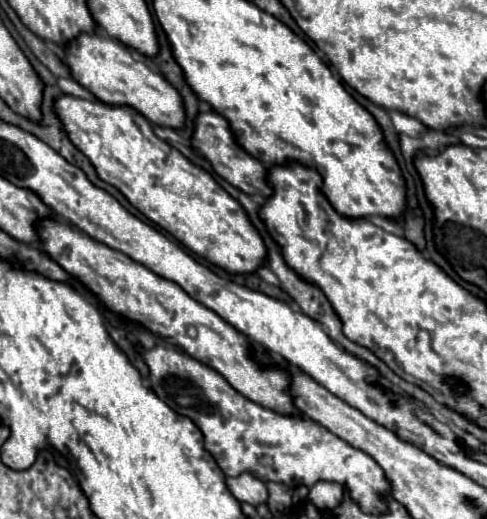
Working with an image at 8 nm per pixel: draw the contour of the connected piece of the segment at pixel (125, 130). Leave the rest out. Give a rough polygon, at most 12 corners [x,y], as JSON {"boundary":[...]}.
{"boundary":[[61,94],[69,140],[143,216],[231,274],[243,206],[131,106]]}

